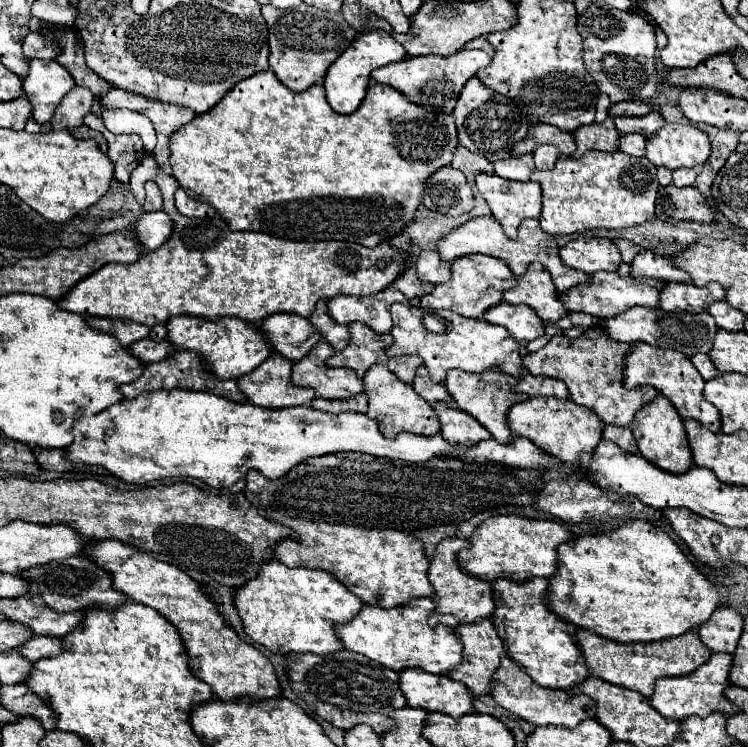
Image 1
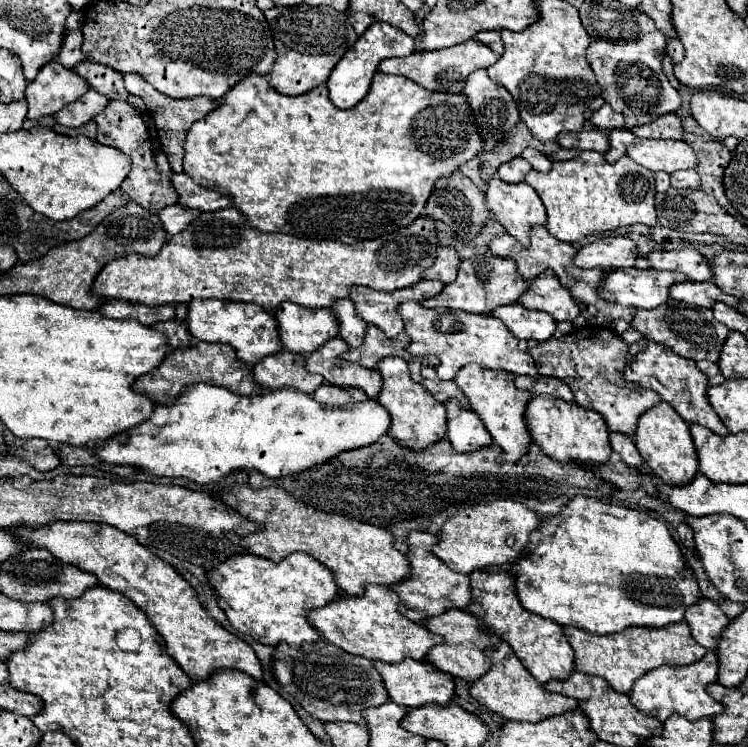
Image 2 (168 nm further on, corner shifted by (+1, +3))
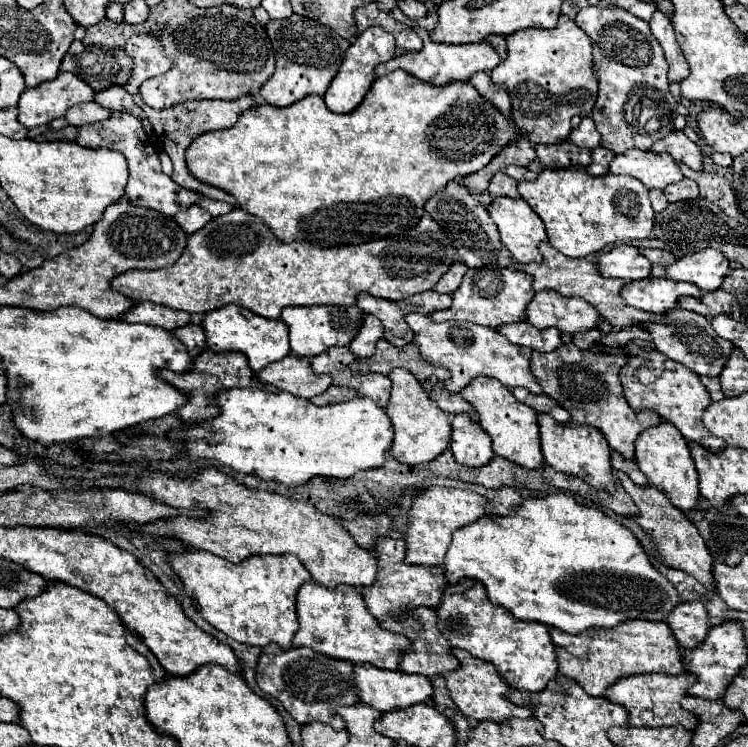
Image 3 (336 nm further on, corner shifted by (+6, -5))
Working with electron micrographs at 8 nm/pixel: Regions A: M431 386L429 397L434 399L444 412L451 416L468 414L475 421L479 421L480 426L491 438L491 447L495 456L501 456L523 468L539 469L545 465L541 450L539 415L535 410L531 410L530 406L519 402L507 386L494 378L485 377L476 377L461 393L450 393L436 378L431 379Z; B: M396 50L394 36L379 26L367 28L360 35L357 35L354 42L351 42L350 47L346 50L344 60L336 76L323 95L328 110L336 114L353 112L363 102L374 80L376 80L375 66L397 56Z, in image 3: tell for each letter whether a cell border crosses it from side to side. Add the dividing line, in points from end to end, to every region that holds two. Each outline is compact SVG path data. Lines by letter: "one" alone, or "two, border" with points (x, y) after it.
A: two, border (461, 393), (477, 412), (479, 420)
B: one

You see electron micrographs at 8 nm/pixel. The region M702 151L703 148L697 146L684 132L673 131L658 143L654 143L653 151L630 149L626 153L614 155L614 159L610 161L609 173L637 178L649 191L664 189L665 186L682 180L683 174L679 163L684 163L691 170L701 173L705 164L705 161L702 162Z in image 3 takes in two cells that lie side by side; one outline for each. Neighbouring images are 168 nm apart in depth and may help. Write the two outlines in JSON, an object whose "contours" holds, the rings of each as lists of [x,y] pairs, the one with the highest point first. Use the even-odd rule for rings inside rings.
{"contours":[[[[673,131],[665,138],[654,143],[653,151],[656,153],[668,153],[676,163],[684,163],[686,166],[701,173],[705,161],[702,162],[703,148],[697,146],[684,132]]],[[[637,149],[614,155],[610,161],[609,173],[637,178],[649,191],[664,189],[683,178],[679,163],[670,154]]]]}

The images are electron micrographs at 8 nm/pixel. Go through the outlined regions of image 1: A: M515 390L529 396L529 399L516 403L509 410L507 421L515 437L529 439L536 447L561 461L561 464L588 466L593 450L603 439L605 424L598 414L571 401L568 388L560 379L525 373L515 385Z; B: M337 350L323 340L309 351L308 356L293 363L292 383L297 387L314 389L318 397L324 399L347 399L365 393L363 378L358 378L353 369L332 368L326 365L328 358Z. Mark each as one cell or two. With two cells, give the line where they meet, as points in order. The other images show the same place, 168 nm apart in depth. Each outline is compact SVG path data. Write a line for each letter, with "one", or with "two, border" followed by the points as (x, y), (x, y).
A: two, border (529, 398), (548, 395), (568, 398)
B: one

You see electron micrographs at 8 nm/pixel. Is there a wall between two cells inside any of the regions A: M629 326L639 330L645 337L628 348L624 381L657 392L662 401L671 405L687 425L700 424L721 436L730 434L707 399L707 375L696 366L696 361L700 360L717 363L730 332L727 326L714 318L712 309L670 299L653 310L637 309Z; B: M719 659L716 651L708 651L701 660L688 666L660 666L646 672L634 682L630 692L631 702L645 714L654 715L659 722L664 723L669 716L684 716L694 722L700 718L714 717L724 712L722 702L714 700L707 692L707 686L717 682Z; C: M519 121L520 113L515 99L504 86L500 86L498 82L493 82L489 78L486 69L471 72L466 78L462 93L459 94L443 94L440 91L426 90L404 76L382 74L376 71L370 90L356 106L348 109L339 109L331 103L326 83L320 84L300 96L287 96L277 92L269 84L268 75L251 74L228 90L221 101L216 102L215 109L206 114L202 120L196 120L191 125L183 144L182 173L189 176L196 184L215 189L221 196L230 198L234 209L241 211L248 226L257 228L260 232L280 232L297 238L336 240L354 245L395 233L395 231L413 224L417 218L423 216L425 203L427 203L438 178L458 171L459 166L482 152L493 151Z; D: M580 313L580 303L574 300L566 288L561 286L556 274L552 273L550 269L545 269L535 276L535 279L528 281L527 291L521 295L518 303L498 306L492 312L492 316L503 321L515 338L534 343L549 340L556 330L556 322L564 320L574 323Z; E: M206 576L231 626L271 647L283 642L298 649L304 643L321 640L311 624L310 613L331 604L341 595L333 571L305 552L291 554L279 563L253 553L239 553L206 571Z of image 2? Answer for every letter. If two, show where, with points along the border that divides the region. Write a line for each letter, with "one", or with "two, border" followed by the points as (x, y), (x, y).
A: two, border (644, 338), (662, 343), (681, 356), (689, 357), (695, 361)
B: one
C: two, border (462, 92), (465, 103), (473, 118), (474, 127), (483, 151)
D: two, border (518, 303), (520, 302), (525, 307), (531, 309), (546, 311), (556, 321)
E: one

